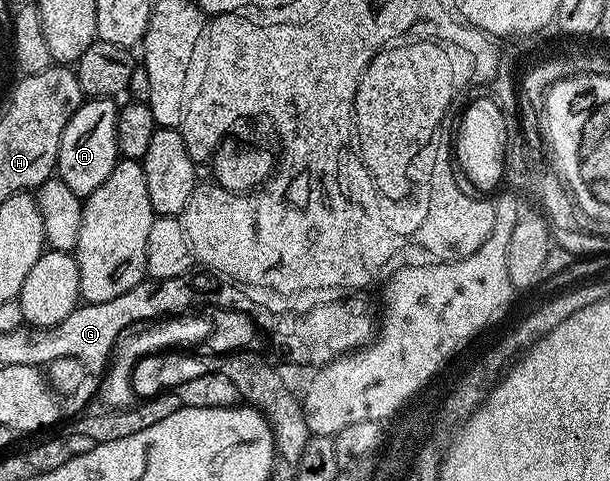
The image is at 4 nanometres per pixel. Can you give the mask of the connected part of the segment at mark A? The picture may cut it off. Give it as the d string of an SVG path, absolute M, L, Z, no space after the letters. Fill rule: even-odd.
M93 97L84 100L83 105L77 107L73 119L69 119L69 123L61 135L57 176L81 199L86 199L93 191L97 191L97 187L101 187L101 183L105 183L105 179L109 179L113 167L121 160L121 154L119 152L120 106L115 104L116 102L109 97Z

